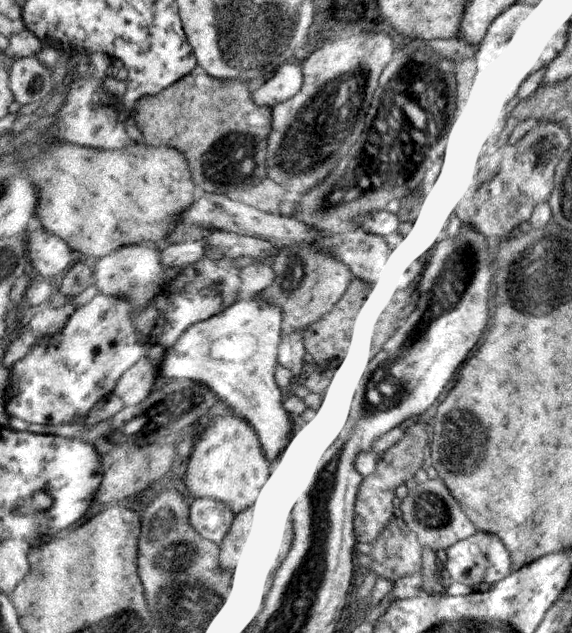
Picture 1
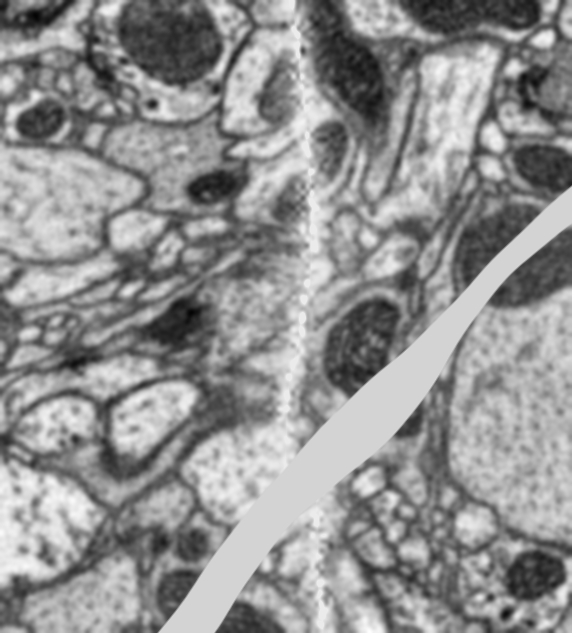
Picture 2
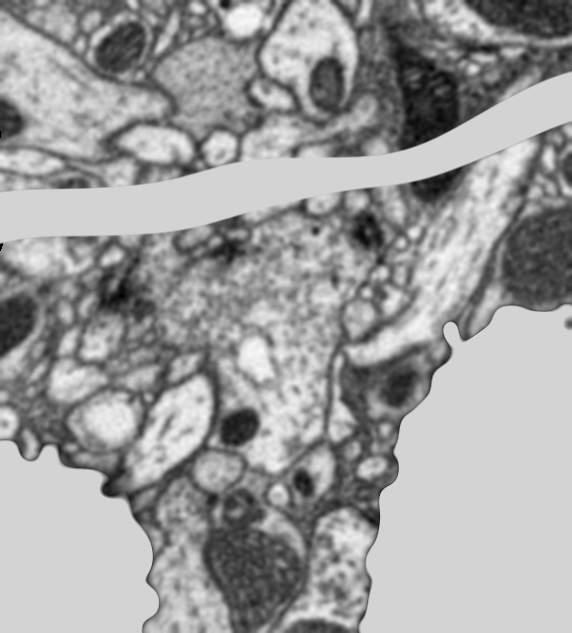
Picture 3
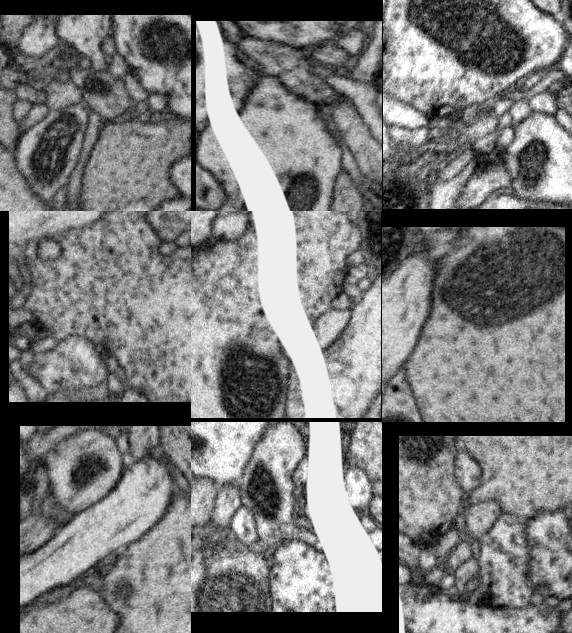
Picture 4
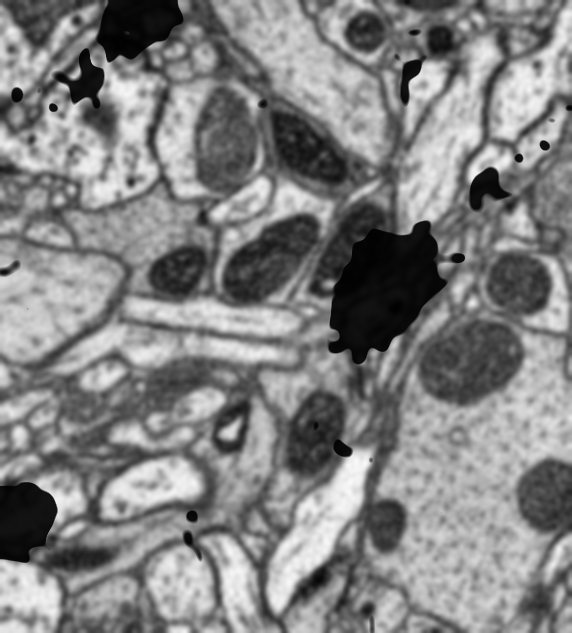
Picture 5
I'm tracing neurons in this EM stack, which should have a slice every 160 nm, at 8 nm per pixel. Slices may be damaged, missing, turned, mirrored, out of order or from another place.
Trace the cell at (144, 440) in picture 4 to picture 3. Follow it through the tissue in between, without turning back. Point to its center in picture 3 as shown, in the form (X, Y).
(184, 366)

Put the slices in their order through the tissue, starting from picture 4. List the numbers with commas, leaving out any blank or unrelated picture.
4, 3, 2, 5, 1

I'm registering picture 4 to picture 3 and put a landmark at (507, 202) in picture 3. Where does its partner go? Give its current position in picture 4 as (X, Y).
(454, 247)

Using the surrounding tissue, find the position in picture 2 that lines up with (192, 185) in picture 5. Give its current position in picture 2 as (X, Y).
(249, 108)

